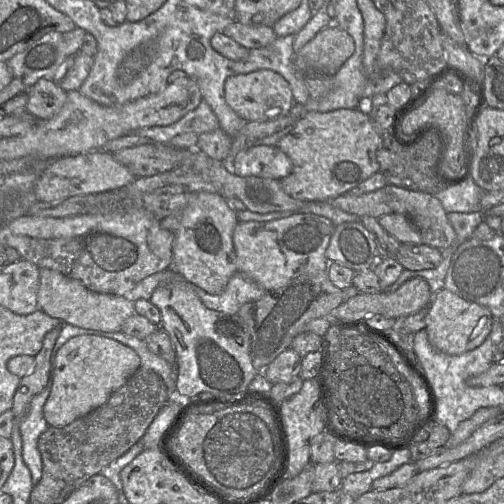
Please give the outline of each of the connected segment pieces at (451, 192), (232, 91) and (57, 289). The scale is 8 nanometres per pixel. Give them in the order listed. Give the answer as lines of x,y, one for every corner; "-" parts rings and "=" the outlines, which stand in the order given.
469,177
467,180
435,193
434,196
441,202
446,214
450,212
478,212
483,211
480,200
485,191
=
268,69
228,77
224,83
224,98
227,105
247,122
288,114
294,103
288,82
282,75
=
46,268
40,269
38,306
45,314
60,320
63,324
104,332
121,331
124,322
135,313
134,302
124,296
92,292
80,281

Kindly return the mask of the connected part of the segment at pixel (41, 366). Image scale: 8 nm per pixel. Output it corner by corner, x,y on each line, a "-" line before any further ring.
58,327
45,335
42,347
35,356
33,368
21,378
11,408
16,418
25,415
33,397
45,388
49,377
51,353
60,332
61,327

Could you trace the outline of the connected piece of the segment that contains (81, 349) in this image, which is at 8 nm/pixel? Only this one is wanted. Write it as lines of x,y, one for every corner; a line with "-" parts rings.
100,335
71,338
57,353
53,384
44,405
44,418
49,427
65,427
103,406
139,368
138,354
113,339

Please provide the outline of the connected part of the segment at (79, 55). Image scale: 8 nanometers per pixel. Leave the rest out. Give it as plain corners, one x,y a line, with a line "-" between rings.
79,50
66,59
53,80
66,92
79,90
88,77
93,63
94,57

